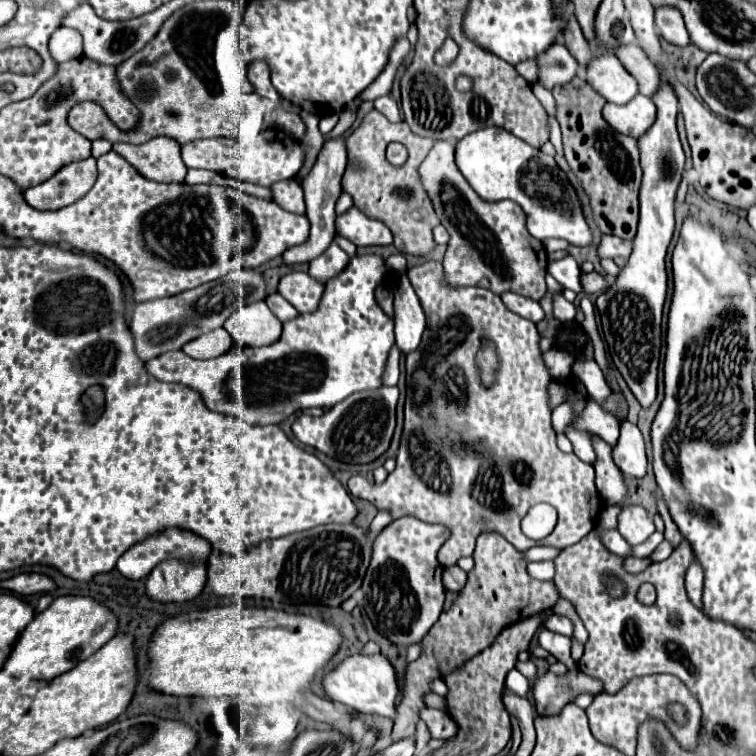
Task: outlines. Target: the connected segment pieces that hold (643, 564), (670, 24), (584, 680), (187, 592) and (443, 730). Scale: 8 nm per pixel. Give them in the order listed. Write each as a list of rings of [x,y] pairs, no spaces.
[[[626,557],[626,559],[624,559],[624,569],[626,569],[628,573],[640,573],[640,571],[644,571],[648,565],[650,565],[650,559],[648,559],[648,557],[644,557],[644,559]]]
[[[658,7],[656,9],[656,27],[668,43],[678,45],[678,47],[690,45],[690,37],[684,27],[684,19],[682,19],[680,11],[676,11],[674,7]]]
[[[570,669],[566,675],[546,671],[532,683],[532,703],[536,703],[538,717],[556,717],[568,703],[574,703],[578,695],[588,693],[594,697],[602,691],[604,685],[600,679],[590,679],[590,675],[584,675],[580,669]]]
[[[164,561],[146,579],[146,595],[158,603],[184,603],[198,597],[206,583],[206,563]]]
[[[424,709],[420,711],[420,719],[426,723],[432,739],[446,739],[452,731],[456,731],[454,721],[440,709]]]

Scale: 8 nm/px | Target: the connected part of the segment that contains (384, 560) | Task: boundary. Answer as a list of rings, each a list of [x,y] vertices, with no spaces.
[[[402,517],[392,521],[374,541],[372,561],[362,583],[364,611],[372,621],[372,625],[376,627],[376,631],[380,635],[386,635],[396,647],[408,647],[420,643],[442,613],[444,587],[442,587],[442,567],[436,559],[436,553],[444,545],[448,535],[450,531],[444,525],[425,523],[414,517]]]

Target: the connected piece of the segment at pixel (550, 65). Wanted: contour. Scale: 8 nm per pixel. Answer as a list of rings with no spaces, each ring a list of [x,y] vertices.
[[[560,41],[548,47],[544,55],[538,55],[536,63],[538,63],[538,83],[548,91],[552,91],[558,85],[570,83],[578,73],[576,59],[568,53],[568,49]]]

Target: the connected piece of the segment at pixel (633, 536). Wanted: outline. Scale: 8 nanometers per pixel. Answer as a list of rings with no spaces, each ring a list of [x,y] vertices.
[[[628,503],[618,515],[618,531],[626,539],[626,543],[640,545],[656,531],[656,527],[644,507]]]

